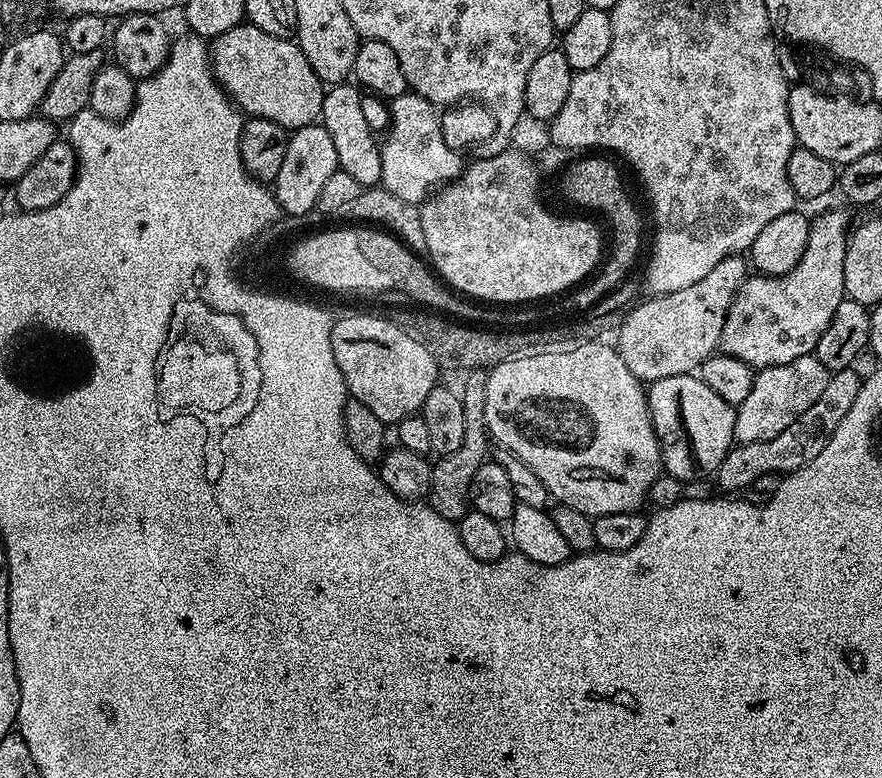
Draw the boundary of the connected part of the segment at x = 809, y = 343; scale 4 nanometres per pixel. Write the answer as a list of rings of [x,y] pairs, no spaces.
[[[842,209],[824,212],[812,220],[806,250],[794,270],[784,276],[752,274],[741,282],[722,326],[719,351],[742,358],[753,370],[813,355],[818,338],[830,326],[834,310],[838,310],[838,302],[846,299],[844,263],[849,231],[848,216]]]

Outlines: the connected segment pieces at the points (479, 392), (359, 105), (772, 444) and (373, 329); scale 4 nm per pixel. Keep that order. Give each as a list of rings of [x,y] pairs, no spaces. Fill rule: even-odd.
[[[472,370],[467,373],[468,381],[462,387],[462,411],[466,418],[466,438],[462,438],[462,446],[458,446],[458,450],[454,450],[448,456],[440,456],[435,463],[432,464],[432,490],[430,493],[430,506],[442,518],[458,522],[472,508],[472,483],[474,482],[474,474],[478,474],[478,470],[486,463],[490,456],[490,448],[488,452],[488,444],[490,445],[490,437],[488,427],[484,419],[486,418],[486,376],[483,371]]]
[[[355,83],[331,85],[324,93],[320,120],[326,134],[334,141],[334,150],[338,153],[339,171],[351,174],[358,183],[366,188],[375,188],[382,178],[381,141],[372,133],[372,124],[364,113],[364,100],[361,89]]]
[[[850,367],[831,373],[826,382],[826,390],[822,390],[818,402],[814,402],[814,406],[810,406],[810,410],[806,410],[806,414],[802,414],[798,422],[786,426],[786,430],[782,430],[778,438],[770,438],[766,442],[750,442],[733,446],[726,454],[726,458],[722,458],[722,462],[716,467],[715,487],[719,491],[720,488],[724,491],[721,493],[736,494],[748,488],[750,482],[754,482],[754,478],[762,474],[797,472],[802,466],[806,466],[806,462],[814,462],[814,458],[822,454],[822,446],[830,442],[830,434],[838,430],[838,422],[846,418],[846,413],[850,410],[854,398],[858,398],[862,376],[856,371],[855,367]]]
[[[344,316],[333,323],[332,345],[334,362],[342,370],[349,397],[382,418],[385,426],[395,426],[402,418],[417,415],[424,407],[426,394],[438,387],[438,365],[431,350],[410,338],[395,319]]]

